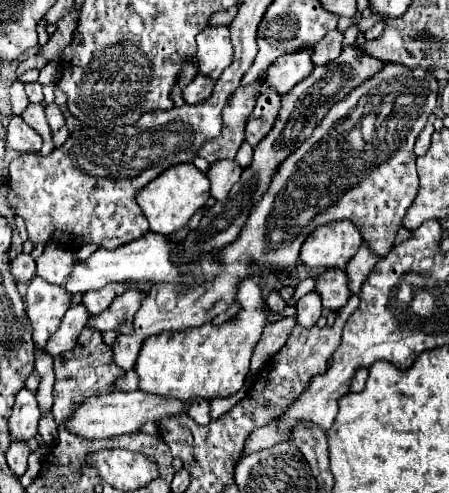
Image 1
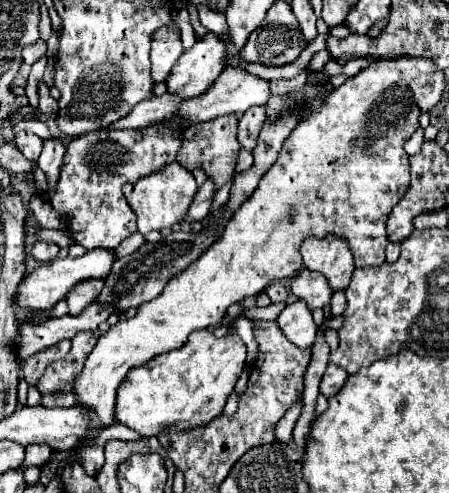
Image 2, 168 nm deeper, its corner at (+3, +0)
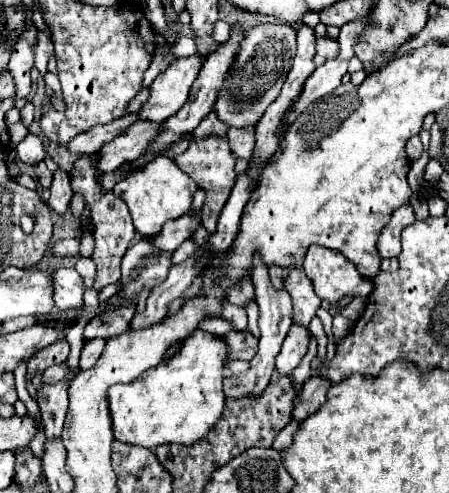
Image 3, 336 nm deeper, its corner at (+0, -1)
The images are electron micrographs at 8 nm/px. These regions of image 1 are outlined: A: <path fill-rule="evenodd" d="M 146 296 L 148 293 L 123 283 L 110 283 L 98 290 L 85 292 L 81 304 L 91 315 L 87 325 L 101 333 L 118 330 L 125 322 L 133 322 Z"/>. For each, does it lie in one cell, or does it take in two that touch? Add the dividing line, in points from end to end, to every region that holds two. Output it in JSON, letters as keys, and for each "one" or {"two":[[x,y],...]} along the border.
{"A":{"two":[[127,287],[108,307],[97,314],[91,315]]}}

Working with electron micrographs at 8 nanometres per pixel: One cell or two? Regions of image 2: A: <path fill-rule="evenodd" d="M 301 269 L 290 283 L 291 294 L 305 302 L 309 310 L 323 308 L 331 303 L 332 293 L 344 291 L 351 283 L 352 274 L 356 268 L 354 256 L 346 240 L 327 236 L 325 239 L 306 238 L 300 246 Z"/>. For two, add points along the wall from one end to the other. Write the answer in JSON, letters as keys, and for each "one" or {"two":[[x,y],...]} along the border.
{"A":{"two":[[301,266],[319,272],[326,280],[332,292]]}}

